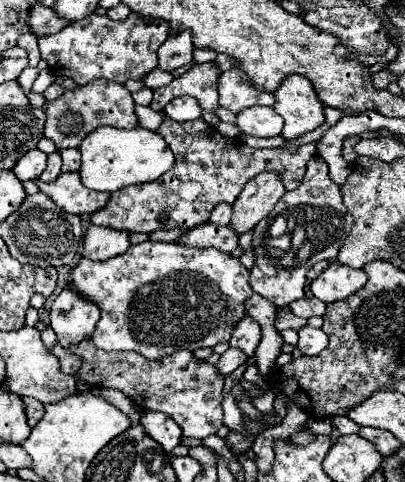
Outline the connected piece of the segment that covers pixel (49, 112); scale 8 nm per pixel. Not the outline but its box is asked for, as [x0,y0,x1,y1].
[42,81,138,149]

